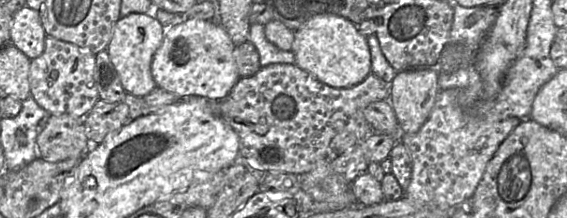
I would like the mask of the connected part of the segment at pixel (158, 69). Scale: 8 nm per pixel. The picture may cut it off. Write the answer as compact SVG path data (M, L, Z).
M187 19L166 29L163 42L151 63L158 88L179 98L203 96L223 100L240 79L234 59L236 45L224 27L213 20Z

